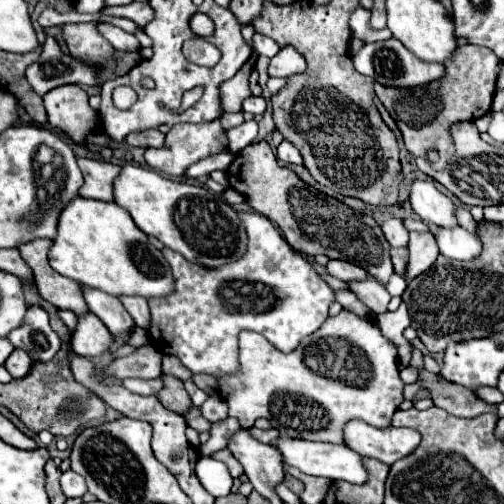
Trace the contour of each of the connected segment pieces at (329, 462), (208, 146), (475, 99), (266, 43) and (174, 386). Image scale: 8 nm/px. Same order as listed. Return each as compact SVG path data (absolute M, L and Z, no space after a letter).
M280 437L276 439L276 449L282 455L282 463L296 467L298 471L306 475L316 475L316 477L326 477L326 479L342 479L348 483L362 483L366 479L366 469L362 463L362 457L348 449L346 445L334 445L334 443L314 443L314 441L304 441L304 439L290 439L290 437Z
M212 121L212 123L200 123L200 125L194 125L194 123L180 123L176 127L172 127L168 133L166 133L166 141L162 147L158 149L146 149L144 153L144 159L146 163L160 171L160 173L166 173L166 175L174 175L174 177L182 177L186 173L186 169L208 157L208 155L216 155L216 153L222 153L228 149L228 137L226 137L226 131L222 129L220 121Z
M462 45L454 51L454 55L444 61L444 75L428 85L420 87L386 87L380 83L374 83L376 97L382 101L386 111L396 121L406 149L414 157L428 159L428 151L434 149L440 159L432 163L434 169L442 169L448 165L454 145L448 137L448 129L452 123L458 121L474 121L482 115L486 115L492 107L492 97L496 89L496 75L500 71L500 61L496 61L496 55L490 49L476 47L476 45Z
M254 33L254 37L252 37L252 47L254 47L256 53L260 53L260 55L264 55L264 57L274 57L274 55L280 51L280 47L276 45L276 41L272 41L270 37L264 37L264 35L260 35L260 33Z
M162 375L162 381L164 381L164 389L158 393L160 403L180 415L184 411L188 411L192 407L192 401L190 401L190 395L186 393L182 381L172 375Z

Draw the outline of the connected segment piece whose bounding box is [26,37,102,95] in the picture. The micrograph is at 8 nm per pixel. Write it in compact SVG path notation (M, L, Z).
M52 37L46 39L40 61L26 69L28 83L38 95L70 83L98 87L102 85L102 81L98 81L98 75L100 71L92 69L92 65L84 65L82 61L62 53L60 45Z

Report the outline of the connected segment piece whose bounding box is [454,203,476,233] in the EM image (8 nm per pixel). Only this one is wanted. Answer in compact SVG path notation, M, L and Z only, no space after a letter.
M456 203L456 207L454 207L454 215L458 217L458 223L460 223L464 229L468 229L470 233L476 231L476 221L474 221L472 215L470 215L470 207L466 207L466 205L458 205L458 203Z

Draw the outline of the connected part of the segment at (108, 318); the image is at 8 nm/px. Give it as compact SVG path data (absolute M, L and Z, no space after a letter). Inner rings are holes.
M86 285L82 287L82 293L88 309L110 329L110 333L130 333L136 327L118 297L112 297L100 289L90 289Z

